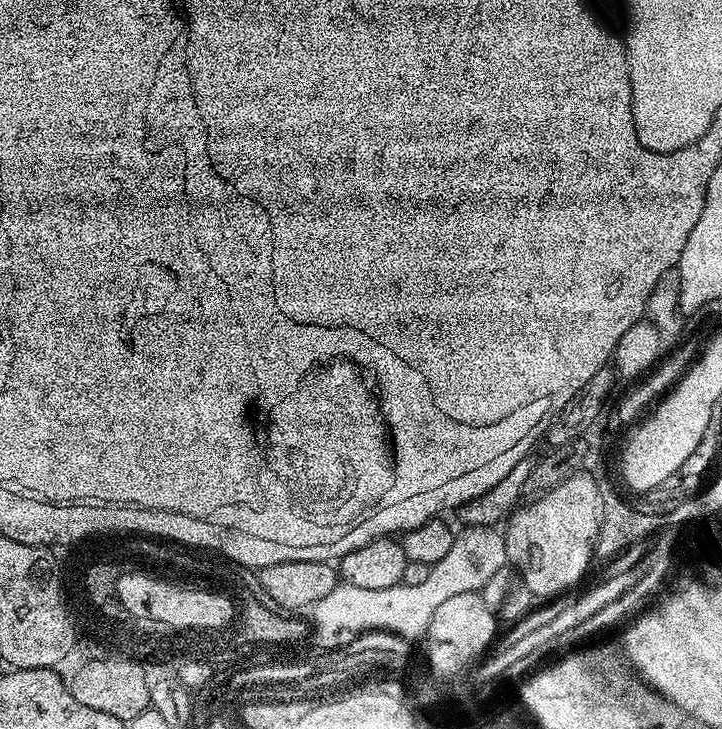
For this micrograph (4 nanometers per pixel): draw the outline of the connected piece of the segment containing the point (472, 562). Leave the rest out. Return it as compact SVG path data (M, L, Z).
M465 527L463 531L457 535L454 546L450 546L450 554L446 554L442 562L432 565L426 582L418 586L399 583L390 586L390 590L362 590L358 586L337 583L336 588L311 609L317 634L324 640L334 639L339 632L359 634L377 630L391 632L407 640L427 637L430 618L434 618L438 606L442 606L446 598L454 598L454 594L480 592L486 582L490 582L490 578L508 564L503 531L495 527Z

